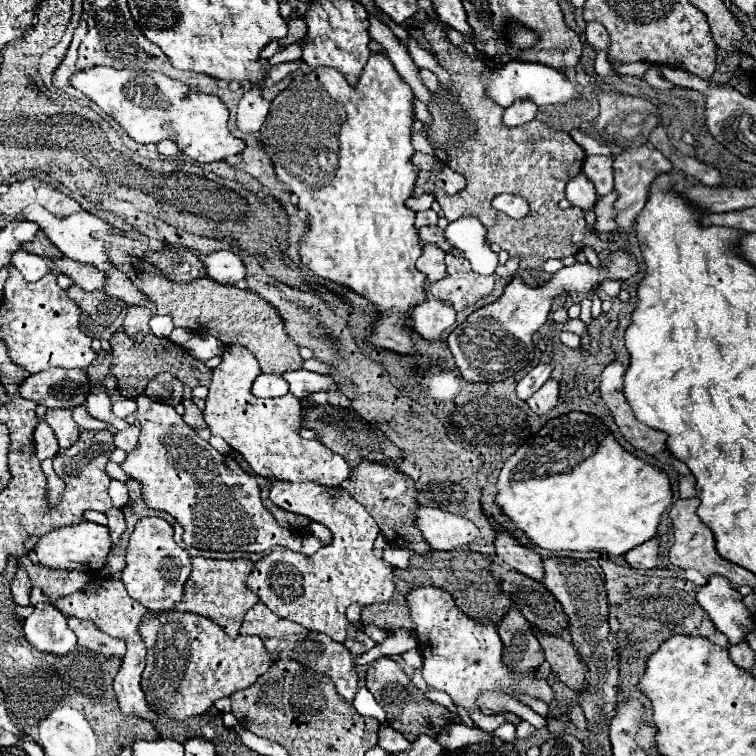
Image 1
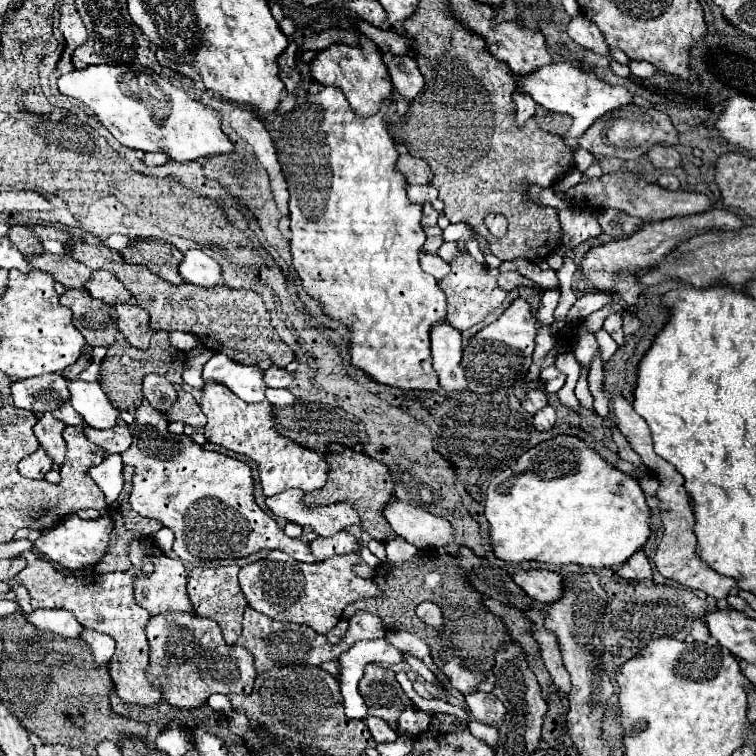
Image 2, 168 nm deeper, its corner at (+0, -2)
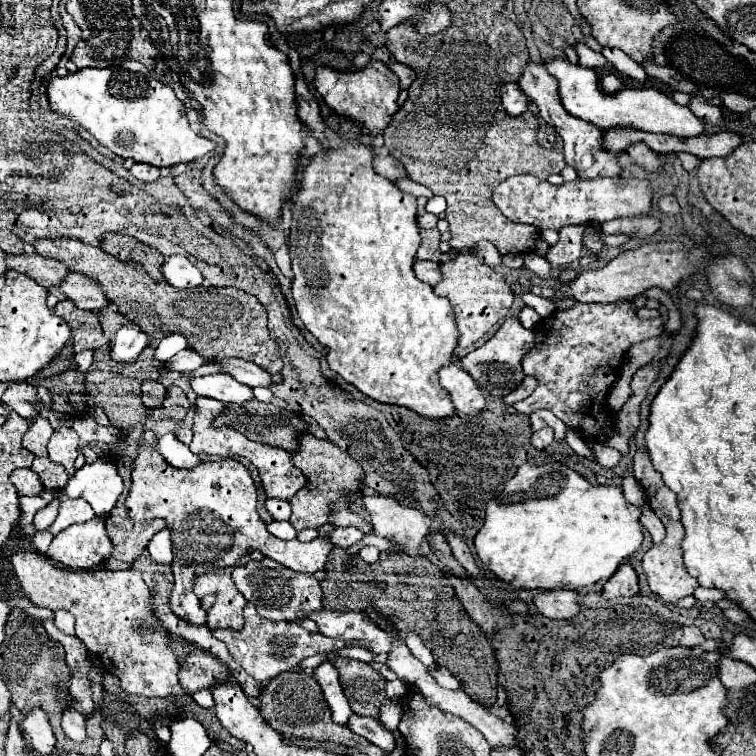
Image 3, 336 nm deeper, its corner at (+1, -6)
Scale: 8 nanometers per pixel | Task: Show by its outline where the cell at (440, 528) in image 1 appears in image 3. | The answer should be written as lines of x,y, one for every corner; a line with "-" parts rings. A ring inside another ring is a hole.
365,496
363,506
373,518
373,534
403,544
409,552
419,552
421,538
431,532
429,518
417,510
399,504
387,496

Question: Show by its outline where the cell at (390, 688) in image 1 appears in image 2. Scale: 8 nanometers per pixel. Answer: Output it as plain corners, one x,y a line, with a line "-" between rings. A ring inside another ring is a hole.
366,664
358,690
370,710
370,716
382,718
394,730
396,730
398,716
412,706
410,698
396,682
394,672
378,664

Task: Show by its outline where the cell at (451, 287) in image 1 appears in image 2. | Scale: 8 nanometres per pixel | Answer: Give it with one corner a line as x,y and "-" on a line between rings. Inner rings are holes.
460,254
450,262
450,274
440,280
440,288
448,298
448,318
446,322
460,332
466,332
474,324
482,322
488,314
492,314
506,298
506,290
502,290
490,270
476,262
470,254

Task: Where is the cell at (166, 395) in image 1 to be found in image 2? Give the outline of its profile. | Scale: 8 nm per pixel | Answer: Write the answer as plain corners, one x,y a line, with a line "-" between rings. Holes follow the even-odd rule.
148,374
144,378
144,396
152,408
164,412
176,402
176,388
174,384
158,374

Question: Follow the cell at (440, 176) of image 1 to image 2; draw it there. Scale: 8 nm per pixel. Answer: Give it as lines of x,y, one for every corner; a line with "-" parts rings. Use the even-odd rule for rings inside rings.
408,152
398,156
396,170
404,174
408,184
430,184
430,178
432,178
430,166
422,158
414,158

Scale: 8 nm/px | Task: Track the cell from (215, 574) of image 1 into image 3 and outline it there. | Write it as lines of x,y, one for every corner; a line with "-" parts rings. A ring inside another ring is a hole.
215,572
215,574
201,574
195,578
193,592
203,598
207,594
215,596
215,604
207,610
207,628
243,628
243,608
247,600
237,590
231,580
229,572

